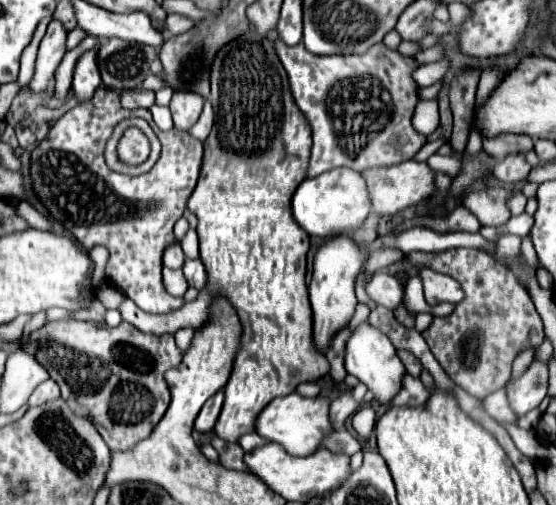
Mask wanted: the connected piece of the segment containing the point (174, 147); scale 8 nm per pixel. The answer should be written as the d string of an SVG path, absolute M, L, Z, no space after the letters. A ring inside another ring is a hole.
M99 86L91 100L65 112L49 128L47 138L33 148L29 176L35 196L47 208L49 216L69 230L87 252L95 246L105 246L109 250L105 266L107 280L121 286L125 296L141 310L149 314L167 314L183 306L183 300L165 292L161 282L161 258L165 248L177 242L173 224L183 216L199 178L201 160L203 144L199 140L177 128L169 132L159 130L149 110L127 110L121 106L117 92ZM131 116L145 118L163 146L159 162L147 174L137 178L115 174L107 168L103 158L105 142L115 124ZM119 200L129 204L119 204Z

